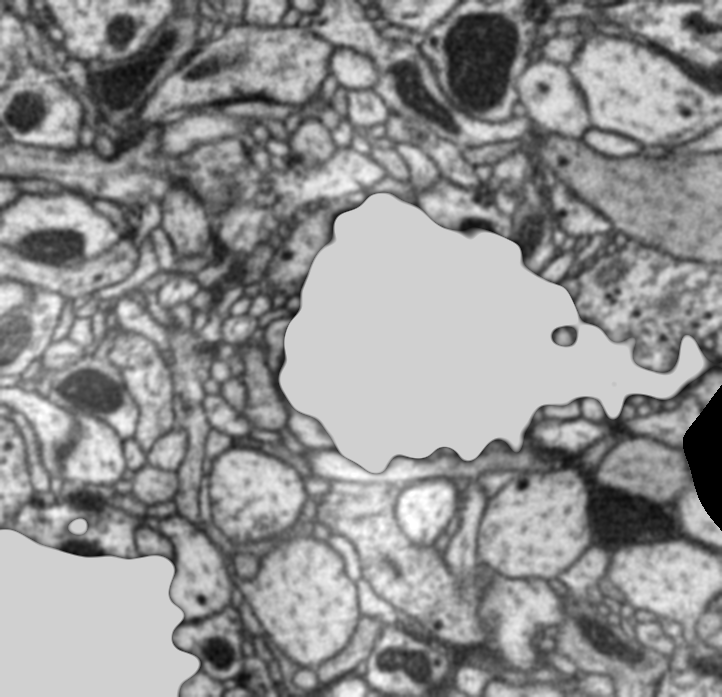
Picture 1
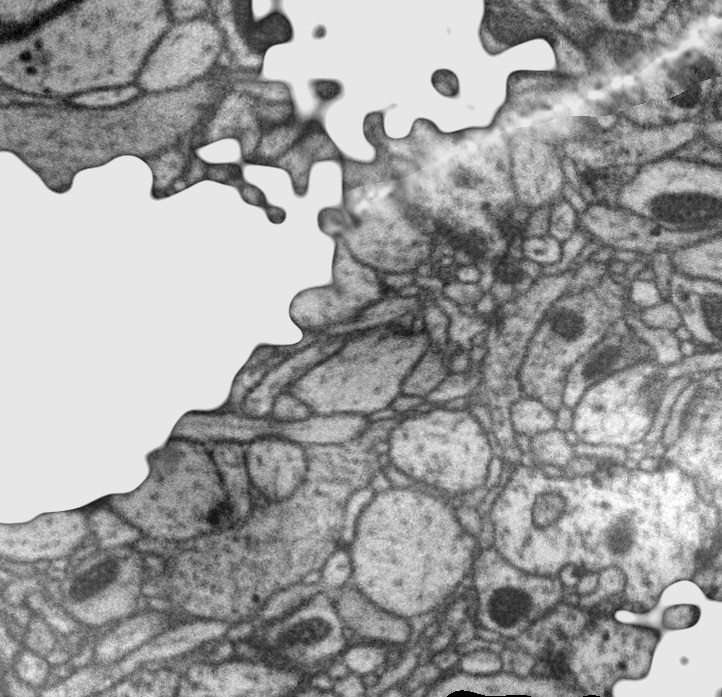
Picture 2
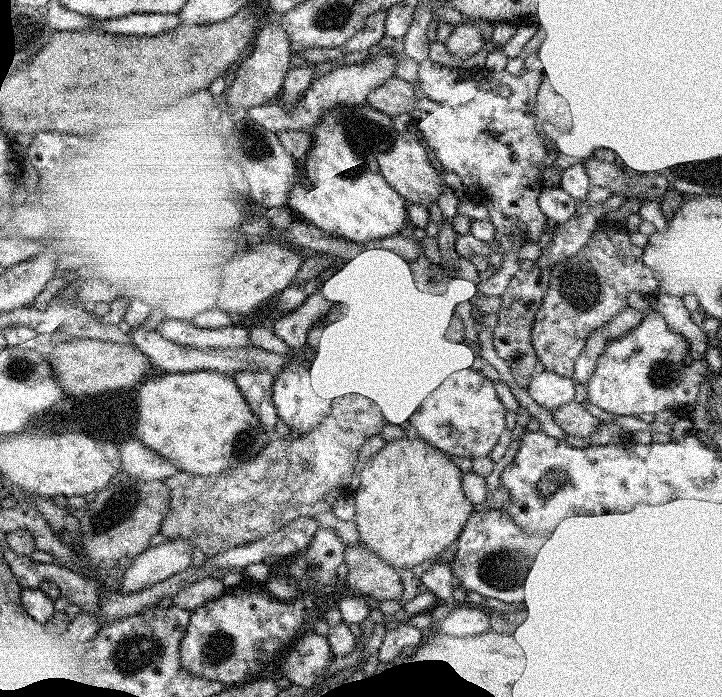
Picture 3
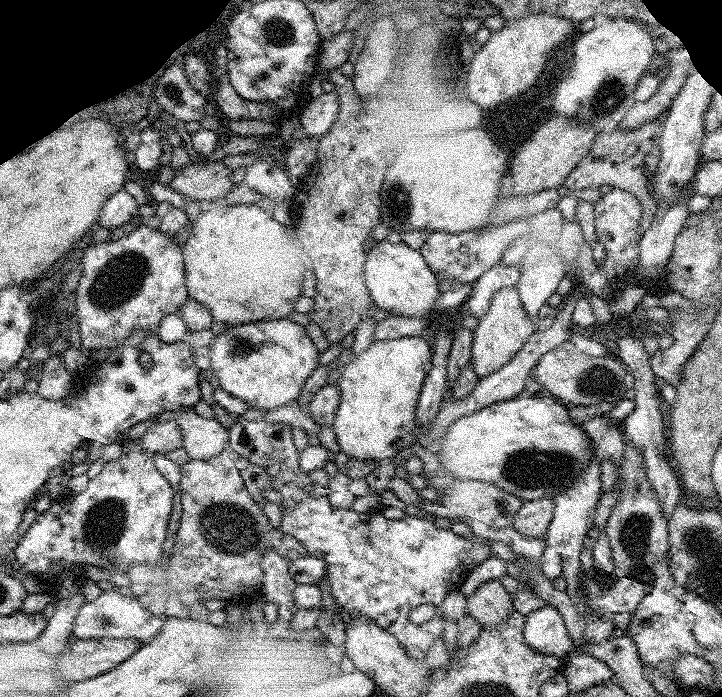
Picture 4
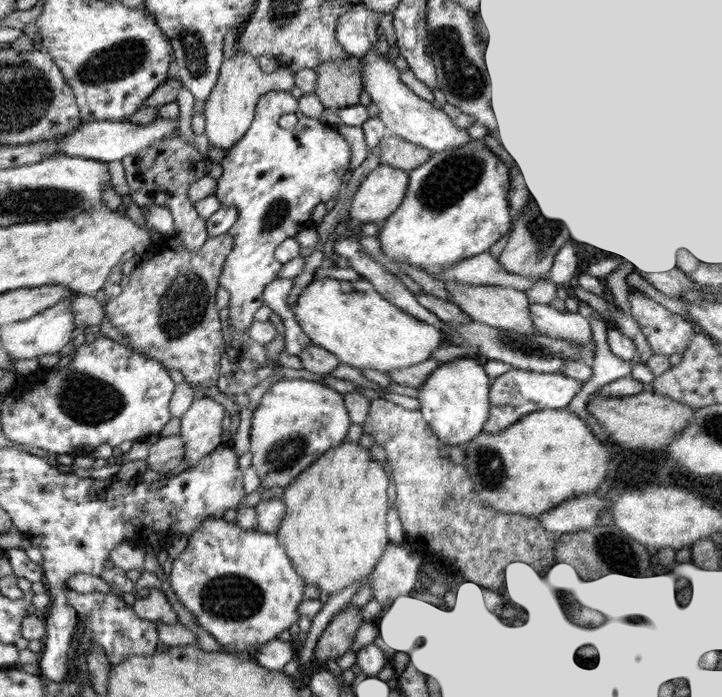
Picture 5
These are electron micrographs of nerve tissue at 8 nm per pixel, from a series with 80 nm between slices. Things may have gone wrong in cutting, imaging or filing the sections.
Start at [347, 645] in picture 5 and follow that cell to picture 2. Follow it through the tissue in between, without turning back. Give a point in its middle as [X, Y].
[364, 618]

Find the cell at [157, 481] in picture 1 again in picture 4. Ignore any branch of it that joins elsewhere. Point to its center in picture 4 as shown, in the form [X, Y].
[161, 436]

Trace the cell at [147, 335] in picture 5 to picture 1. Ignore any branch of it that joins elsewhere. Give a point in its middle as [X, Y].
[143, 371]

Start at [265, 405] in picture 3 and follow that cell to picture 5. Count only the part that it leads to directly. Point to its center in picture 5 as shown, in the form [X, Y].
[515, 394]

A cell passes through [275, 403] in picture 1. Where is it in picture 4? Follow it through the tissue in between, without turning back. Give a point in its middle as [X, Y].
[323, 408]

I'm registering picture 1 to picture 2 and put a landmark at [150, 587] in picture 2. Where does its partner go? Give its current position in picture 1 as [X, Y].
[534, 625]

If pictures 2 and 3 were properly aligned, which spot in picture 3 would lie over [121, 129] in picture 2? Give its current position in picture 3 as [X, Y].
[166, 61]

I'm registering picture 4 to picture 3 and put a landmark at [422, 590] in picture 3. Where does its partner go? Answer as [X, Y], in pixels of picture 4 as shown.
[169, 206]

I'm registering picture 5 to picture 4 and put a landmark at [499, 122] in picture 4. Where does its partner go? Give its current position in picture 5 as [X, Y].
[630, 478]

